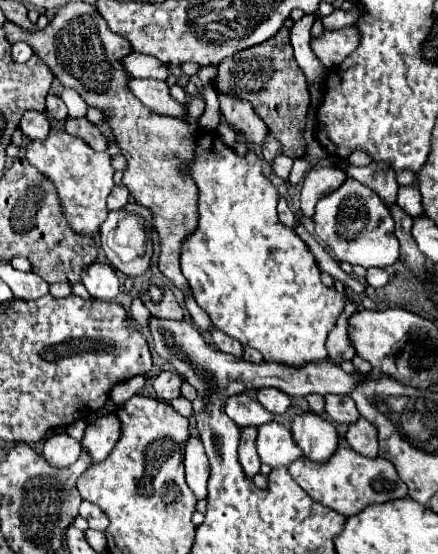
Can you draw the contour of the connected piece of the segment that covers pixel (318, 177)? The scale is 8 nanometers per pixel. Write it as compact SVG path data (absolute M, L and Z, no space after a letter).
M316 166L316 168L312 168L304 178L302 196L300 196L300 210L308 218L312 218L316 202L322 196L338 190L344 180L346 180L346 174L338 166Z

